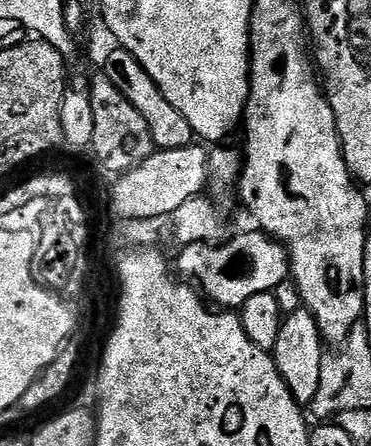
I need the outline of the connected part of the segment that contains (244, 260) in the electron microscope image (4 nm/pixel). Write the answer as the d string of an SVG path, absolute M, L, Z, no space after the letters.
M250 229L244 234L231 234L228 238L212 236L178 251L178 273L194 283L216 307L242 308L249 296L270 294L275 291L277 284L288 281L291 259L287 247L258 229Z

